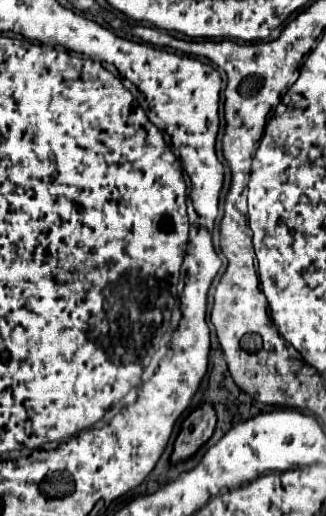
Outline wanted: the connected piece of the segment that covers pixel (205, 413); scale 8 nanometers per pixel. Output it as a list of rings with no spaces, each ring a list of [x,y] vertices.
[[[204,404],[190,412],[190,416],[182,422],[182,430],[174,442],[174,450],[170,456],[172,464],[192,458],[202,444],[208,442],[216,426],[216,414],[210,404]]]

